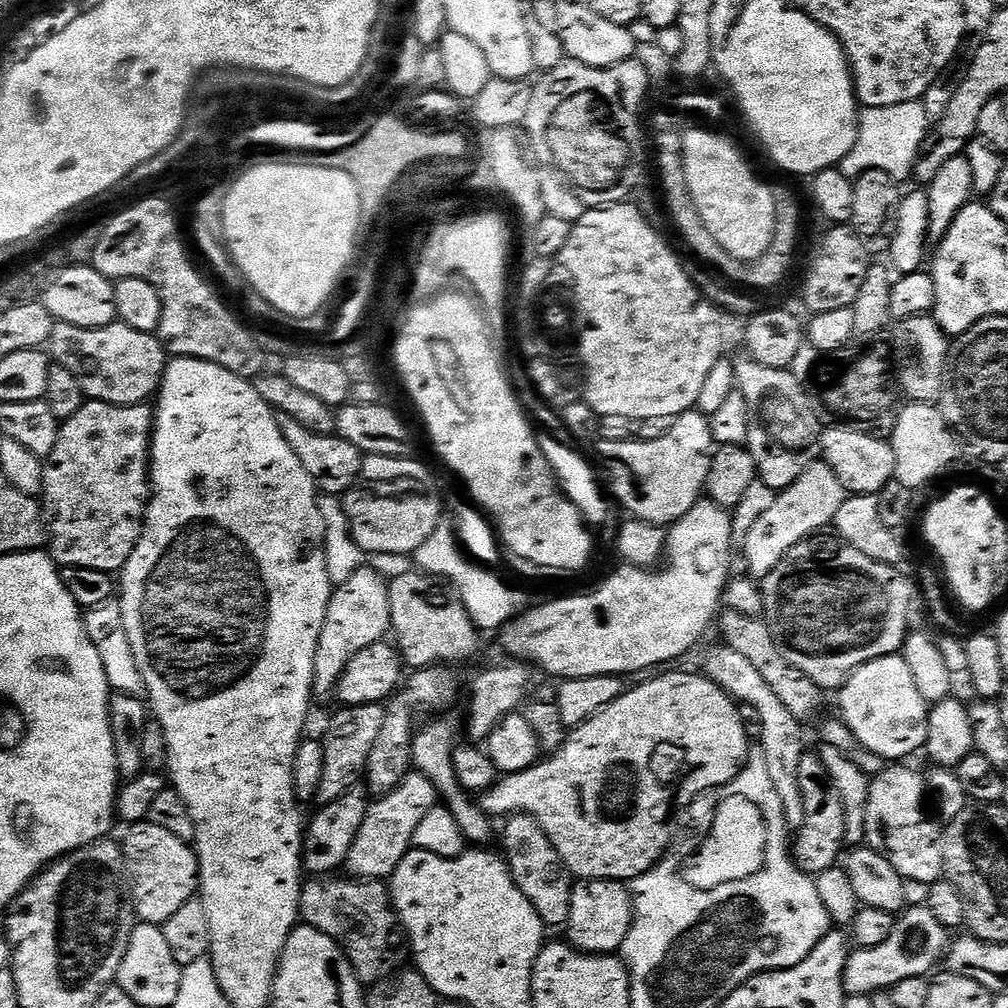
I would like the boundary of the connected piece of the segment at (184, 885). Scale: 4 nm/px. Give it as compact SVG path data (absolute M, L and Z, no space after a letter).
M141 822L131 825L127 831L128 837L122 840L122 847L132 886L132 907L143 923L163 926L178 909L186 906L186 902L190 902L197 895L200 886L200 861L189 841L174 838L174 834L161 830L159 826Z

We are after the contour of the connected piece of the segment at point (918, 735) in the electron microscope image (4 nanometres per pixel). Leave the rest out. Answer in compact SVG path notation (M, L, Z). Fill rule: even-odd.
M903 655L883 656L874 658L854 674L844 683L844 687L839 689L840 712L844 724L850 726L854 738L866 746L874 754L881 756L885 762L904 762L907 756L912 756L916 751L923 749L928 742L928 709L930 705L918 694L918 686L914 683L914 678L910 671L910 666L906 666Z

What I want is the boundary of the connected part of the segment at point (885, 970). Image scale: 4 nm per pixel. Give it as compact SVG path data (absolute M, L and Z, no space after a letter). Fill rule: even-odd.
M927 906L909 907L899 913L890 938L886 938L882 946L856 948L849 955L844 971L844 991L848 996L872 996L877 992L891 990L905 978L935 973L936 963L945 959L949 943L949 929L938 922Z

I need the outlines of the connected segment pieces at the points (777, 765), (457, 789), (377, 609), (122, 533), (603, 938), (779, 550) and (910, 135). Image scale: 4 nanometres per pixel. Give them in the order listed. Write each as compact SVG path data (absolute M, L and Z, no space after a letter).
M719 646L708 656L703 671L709 680L714 681L723 692L728 693L733 700L740 704L749 704L754 706L754 710L758 710L758 718L760 719L758 731L760 731L760 740L758 747L762 750L762 754L766 754L766 766L770 773L770 779L774 781L774 790L778 790L778 798L782 798L782 806L784 807L784 816L788 819L789 829L798 830L804 821L804 799L800 793L798 786L798 766L802 766L802 758L806 755L804 748L804 732L801 721L794 718L794 714L790 714L790 710L786 710L786 706L782 706L782 701L778 699L778 694L774 694L774 690L770 690L770 686L766 686L766 682L762 678L762 674L758 674L758 669L753 666L743 654L738 654L738 650L727 646Z
M432 718L429 724L421 723L412 737L412 766L413 769L430 781L436 788L436 795L454 814L454 822L462 830L465 841L472 846L484 846L492 836L492 824L487 812L474 802L473 797L464 791L458 782L458 774L454 774L452 765L452 750L457 747L456 732L452 724L444 718Z
M371 566L358 570L346 582L335 585L332 597L326 610L326 618L322 622L322 634L318 638L318 650L314 654L314 678L312 679L312 695L328 696L337 691L340 679L354 654L358 650L366 650L366 646L374 646L389 635L392 619L390 618L389 581L383 580Z
M88 400L74 418L61 423L58 442L54 442L54 450L44 460L42 493L46 548L61 569L82 567L116 574L130 558L144 532L144 515L148 512L148 501L152 495L150 457L153 423L154 412L147 403L121 406L97 400Z
M577 879L570 894L570 918L567 939L577 952L593 956L616 954L623 949L632 925L632 893L627 883L618 880Z
M823 462L812 464L789 488L783 489L777 495L774 506L750 526L750 530L742 537L744 544L744 564L748 567L747 575L757 582L763 582L767 576L784 560L784 556L794 546L798 546L809 536L835 521L838 506L846 499L842 482L838 482L838 474L830 470Z
M911 100L898 106L864 108L859 117L860 129L854 146L838 165L842 175L855 178L866 170L882 170L897 182L909 179L912 176L912 167L916 165L916 155L924 144L924 137L930 132L930 121L926 118L923 103Z

